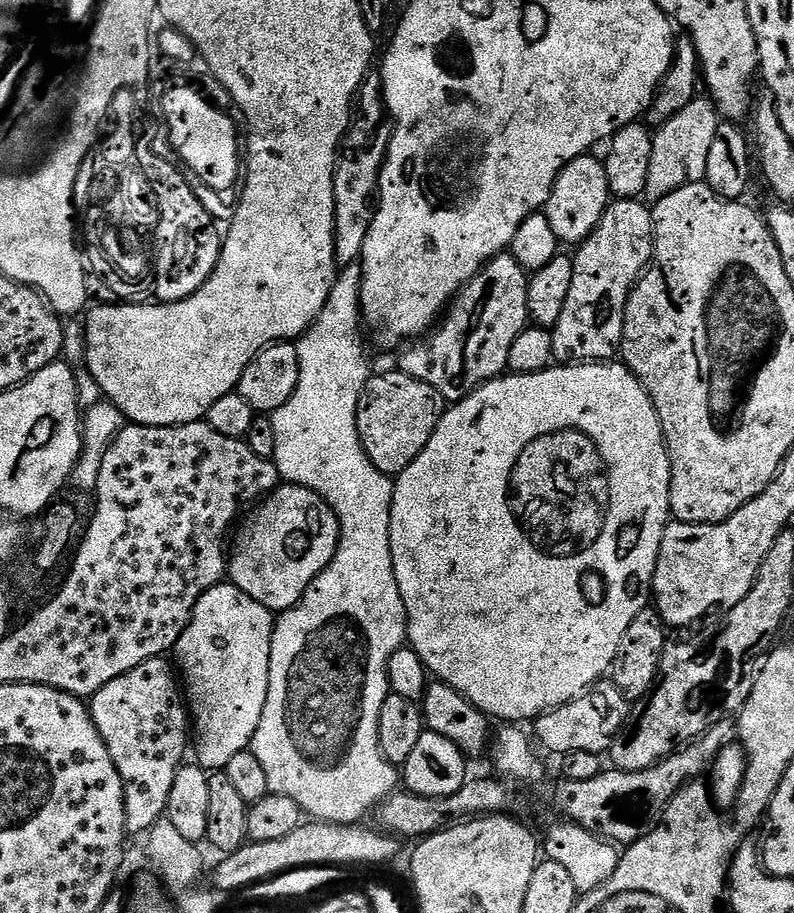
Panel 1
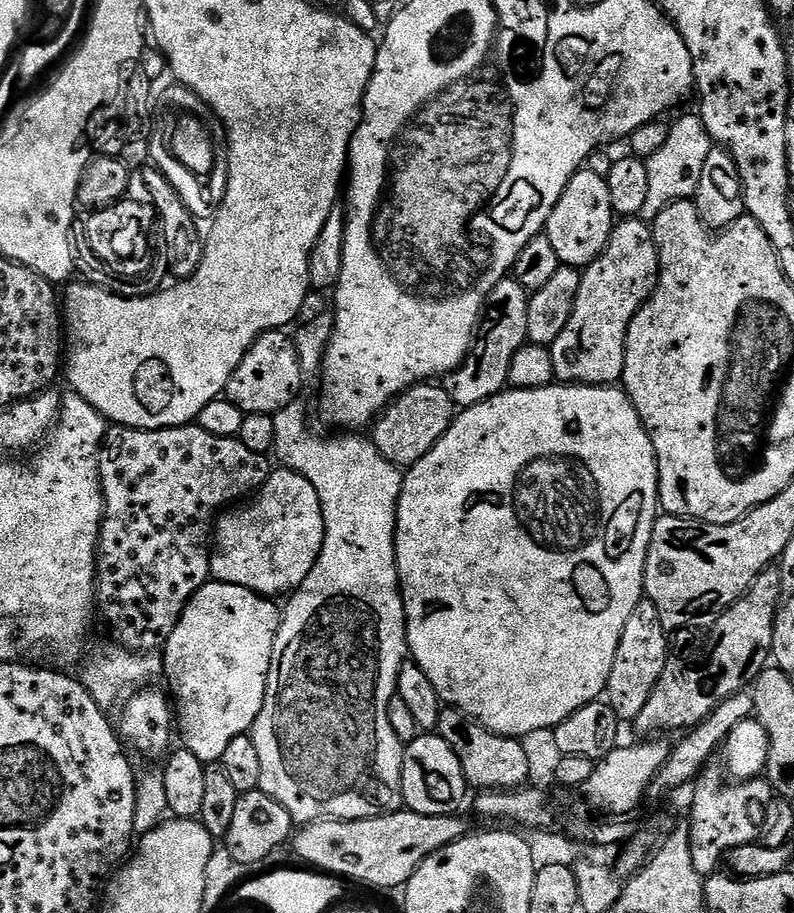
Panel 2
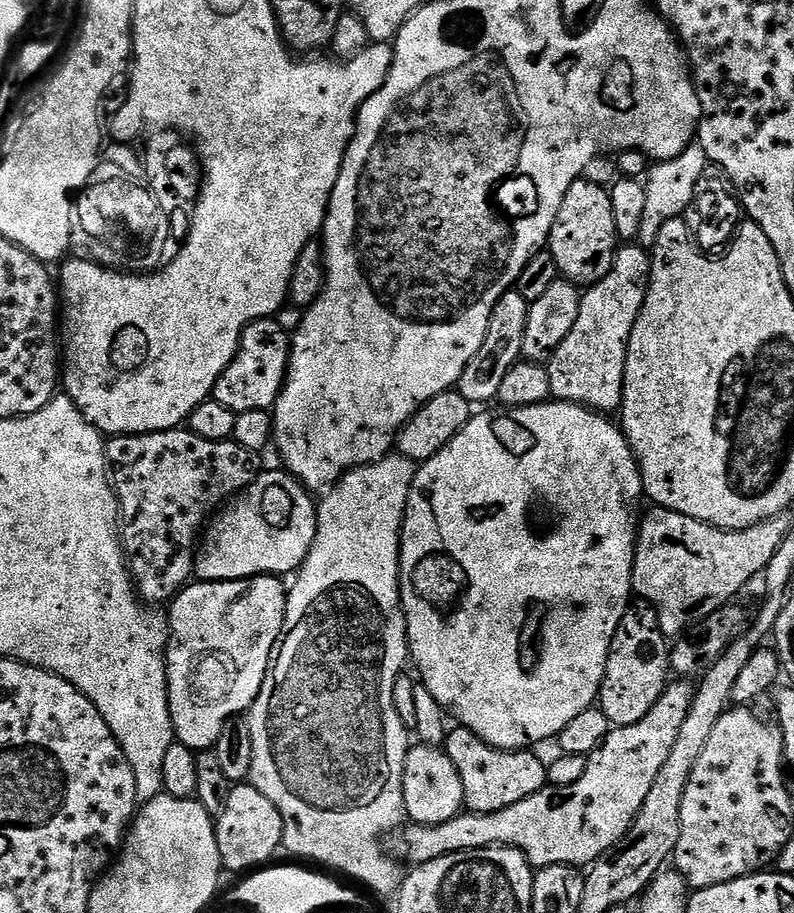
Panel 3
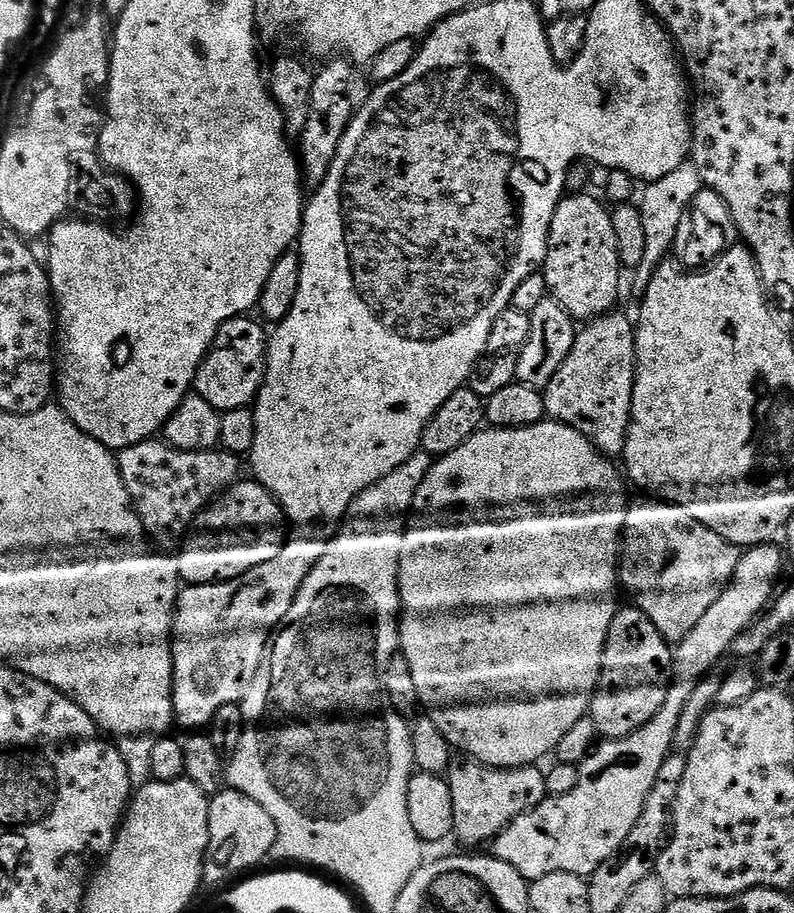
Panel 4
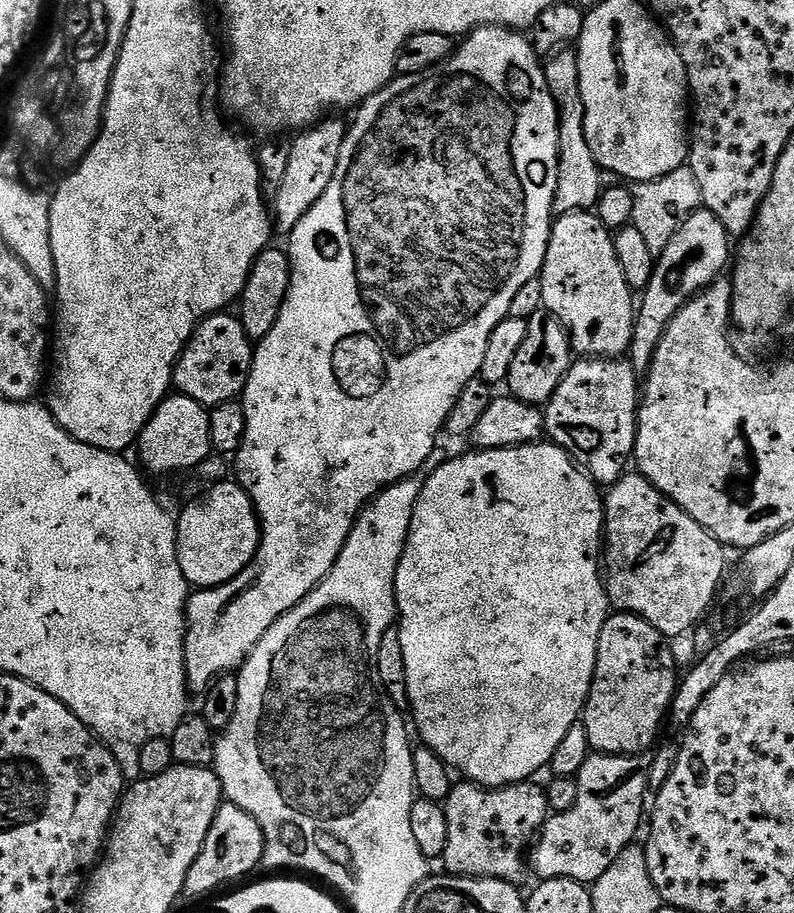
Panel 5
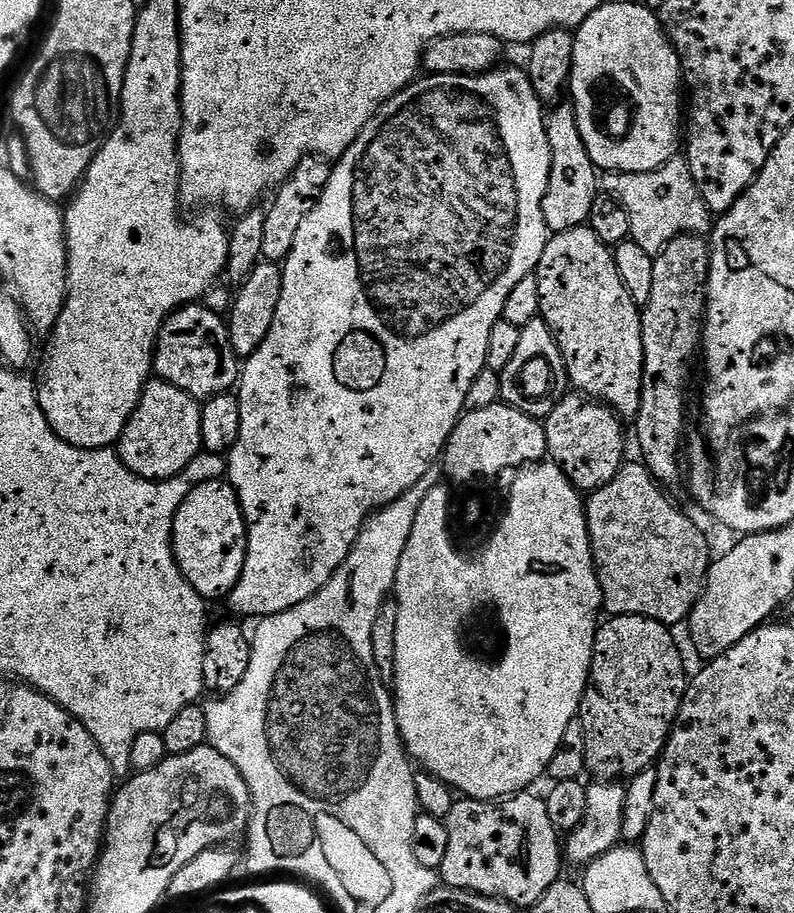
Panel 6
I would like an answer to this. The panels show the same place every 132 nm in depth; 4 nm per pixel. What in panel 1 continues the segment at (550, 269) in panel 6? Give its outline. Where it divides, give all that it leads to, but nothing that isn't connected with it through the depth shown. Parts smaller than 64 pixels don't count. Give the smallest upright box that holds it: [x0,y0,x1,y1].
[546,154,610,246]

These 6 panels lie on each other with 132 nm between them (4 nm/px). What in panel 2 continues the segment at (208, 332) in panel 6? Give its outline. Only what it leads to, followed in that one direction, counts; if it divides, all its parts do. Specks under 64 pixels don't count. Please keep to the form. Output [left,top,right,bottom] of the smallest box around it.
[226,331,304,414]

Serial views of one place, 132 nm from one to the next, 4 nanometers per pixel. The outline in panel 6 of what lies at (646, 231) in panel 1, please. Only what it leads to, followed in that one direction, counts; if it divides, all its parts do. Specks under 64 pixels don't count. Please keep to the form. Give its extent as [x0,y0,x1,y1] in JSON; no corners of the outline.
[543,394,626,494]

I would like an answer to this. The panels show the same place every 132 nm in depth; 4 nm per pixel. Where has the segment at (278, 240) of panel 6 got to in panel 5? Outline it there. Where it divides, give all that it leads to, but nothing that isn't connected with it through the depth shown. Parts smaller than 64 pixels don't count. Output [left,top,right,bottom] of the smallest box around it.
[270,118,349,238]

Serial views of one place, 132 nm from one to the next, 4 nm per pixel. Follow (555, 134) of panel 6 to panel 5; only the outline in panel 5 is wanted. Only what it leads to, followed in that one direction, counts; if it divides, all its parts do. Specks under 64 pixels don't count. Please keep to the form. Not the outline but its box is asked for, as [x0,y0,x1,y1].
[543,46,602,213]

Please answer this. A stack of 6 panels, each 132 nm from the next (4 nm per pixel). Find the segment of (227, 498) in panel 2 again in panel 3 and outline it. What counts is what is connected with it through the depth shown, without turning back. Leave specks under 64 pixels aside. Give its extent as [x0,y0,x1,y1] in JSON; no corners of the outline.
[104,427,258,605]

